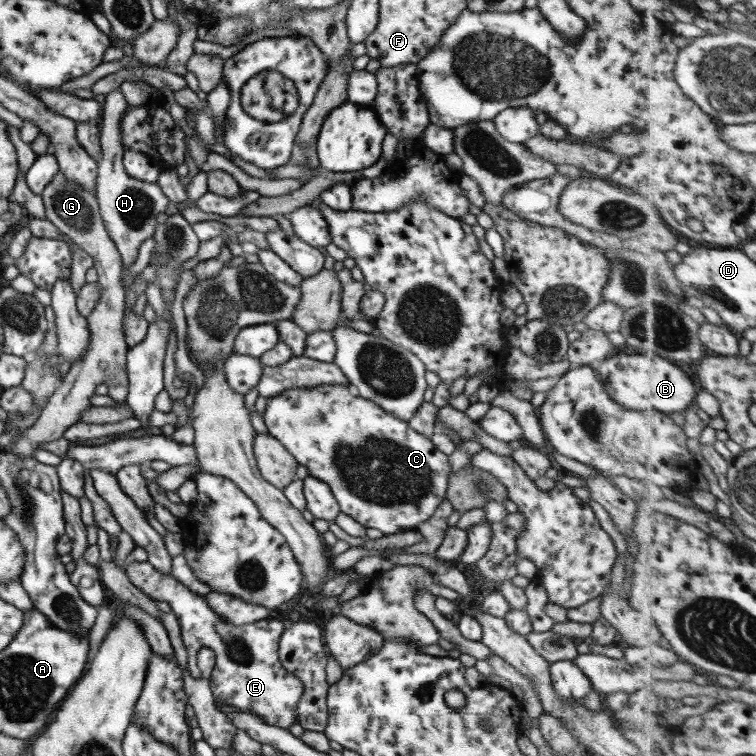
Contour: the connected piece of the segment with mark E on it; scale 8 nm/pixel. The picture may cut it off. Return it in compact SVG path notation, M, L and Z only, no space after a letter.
M128 560L125 573L130 582L152 600L168 602L171 611L178 619L181 638L188 652L189 676L201 680L200 669L196 665L196 656L200 648L210 648L215 652L215 665L208 684L215 702L222 702L230 708L260 716L266 724L288 730L298 716L298 702L304 692L300 678L288 672L278 658L278 642L284 632L284 622L276 615L252 623L234 625L224 621L208 605L206 595L198 595L184 583L175 580L170 574L154 568L150 562Z

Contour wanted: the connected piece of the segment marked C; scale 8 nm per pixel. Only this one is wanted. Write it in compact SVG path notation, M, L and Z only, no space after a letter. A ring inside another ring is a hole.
M325 384L312 388L286 389L280 395L268 400L263 418L266 427L268 427L269 436L278 440L290 452L290 455L294 456L298 465L305 466L308 469L309 476L324 482L331 489L334 498L338 501L340 512L354 518L354 520L366 528L376 528L376 530L384 533L384 535L396 535L405 531L417 530L418 525L428 520L434 514L439 504L446 499L450 475L448 456L437 450L428 438L421 436L418 432L409 428L409 425L404 420L386 413L375 402L357 396L355 389L350 385Z

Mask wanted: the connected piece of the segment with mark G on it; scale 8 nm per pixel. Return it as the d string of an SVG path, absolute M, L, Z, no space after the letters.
M59 170L54 179L44 187L41 198L46 210L46 219L92 256L93 266L98 274L97 283L100 284L100 299L98 305L92 309L92 313L86 317L90 328L90 343L86 347L86 353L80 357L80 361L71 364L70 370L52 392L53 396L41 411L42 414L36 423L16 437L7 448L9 452L16 453L21 458L32 458L36 449L44 448L46 443L62 438L66 430L72 424L78 423L83 413L93 406L91 397L96 395L96 388L100 384L108 387L109 396L118 403L127 400L129 386L126 372L129 346L122 330L126 290L120 282L124 264L116 244L108 236L100 216L97 197L92 191L82 187L78 181L70 181L68 177L64 177L64 173Z

